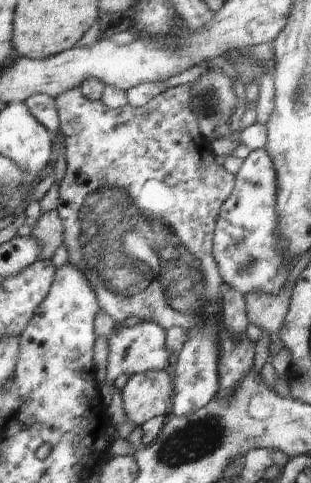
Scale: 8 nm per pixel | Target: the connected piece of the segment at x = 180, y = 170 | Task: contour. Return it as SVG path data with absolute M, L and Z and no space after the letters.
M190 84L168 88L146 105L134 107L126 104L124 107L111 109L100 100L89 100L84 97L79 87L64 91L55 99L59 115L59 130L63 135L63 145L66 148L67 168L65 176L59 186L59 200L56 211L64 226L63 242L68 246L68 262L73 263L86 275L92 289L95 291L99 306L112 317L115 322L122 322L126 317L135 315L140 319L153 319L152 322L161 325L165 331L168 328L181 327L185 334L206 316L216 316L219 319L219 337L217 342L221 352L218 360L219 398L229 398L241 384L243 377L252 370L254 365L255 341L245 335L234 340L225 329L223 312L221 311L221 287L224 286L222 276L213 256L213 233L221 205L228 199L235 186L235 175L228 173L223 165L218 165L214 160L210 140L205 138L199 130L198 118L190 107Z

